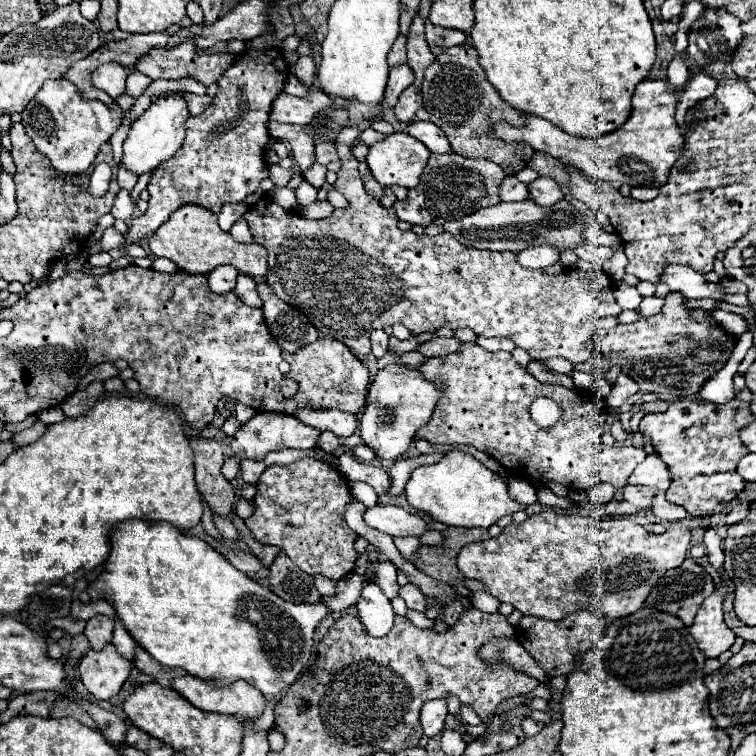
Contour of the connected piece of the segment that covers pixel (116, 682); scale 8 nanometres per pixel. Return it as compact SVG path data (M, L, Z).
M111 644L101 652L89 650L77 666L79 682L97 700L113 698L127 680L129 672L131 662L121 658Z

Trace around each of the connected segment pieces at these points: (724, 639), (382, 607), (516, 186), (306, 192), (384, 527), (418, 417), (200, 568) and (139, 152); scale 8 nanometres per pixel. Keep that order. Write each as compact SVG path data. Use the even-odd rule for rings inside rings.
M719 584L713 596L709 596L689 626L691 636L699 642L699 648L707 658L719 658L721 652L729 650L735 642L735 634L723 620L723 602L727 598L727 586Z
M371 582L365 584L355 608L357 608L357 616L363 624L363 630L369 636L379 638L379 636L385 636L393 628L395 612L389 604L389 598L375 584L371 584Z
M507 176L503 182L501 182L501 188L499 188L499 198L501 202L521 202L525 200L529 194L527 194L527 184L519 182L515 176Z
M301 182L301 186L295 190L295 194L297 194L297 202L299 202L299 206L307 206L307 204L313 204L315 200L317 200L317 188L313 188L309 182Z
M377 504L367 508L363 520L367 526L389 536L419 536L429 528L427 520L419 512L409 512L391 504Z
M393 364L379 370L369 386L367 404L361 418L363 444L369 446L381 460L401 458L407 452L417 428L431 420L439 398L441 390L433 382L425 380L417 368Z
M125 520L109 532L111 552L103 572L89 584L91 602L103 598L113 602L115 616L131 634L135 644L145 648L157 662L169 668L183 668L201 680L215 680L215 688L245 680L265 698L289 688L309 666L313 630L329 614L325 604L293 604L275 596L269 588L253 582L233 568L217 550L197 536L183 534L167 522Z
M169 92L167 98L161 98L153 102L147 112L135 120L131 126L131 132L123 144L123 158L121 166L135 176L143 176L153 172L159 164L169 160L183 144L185 136L185 120L189 112L185 112L185 100L181 98L181 92Z

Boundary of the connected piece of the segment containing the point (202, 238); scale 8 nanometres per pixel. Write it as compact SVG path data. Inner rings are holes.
M193 204L181 206L173 216L161 224L155 236L149 238L149 248L155 256L169 258L177 264L179 270L187 274L209 274L213 268L221 264L231 264L239 272L249 276L265 276L267 274L267 252L259 244L237 244L231 234L223 232L217 224L217 216L205 208L197 208Z

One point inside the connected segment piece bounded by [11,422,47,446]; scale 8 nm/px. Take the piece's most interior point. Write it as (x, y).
(31, 434)

